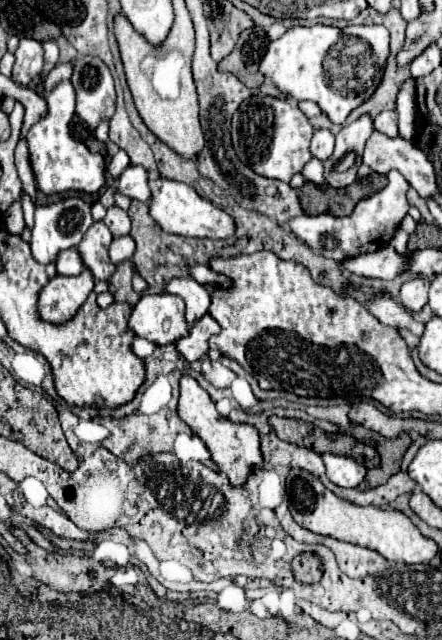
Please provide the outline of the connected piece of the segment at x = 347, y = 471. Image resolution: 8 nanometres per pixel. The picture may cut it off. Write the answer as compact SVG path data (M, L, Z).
M322 454L322 460L326 464L326 476L342 488L356 488L364 480L366 466L362 466L350 456Z

